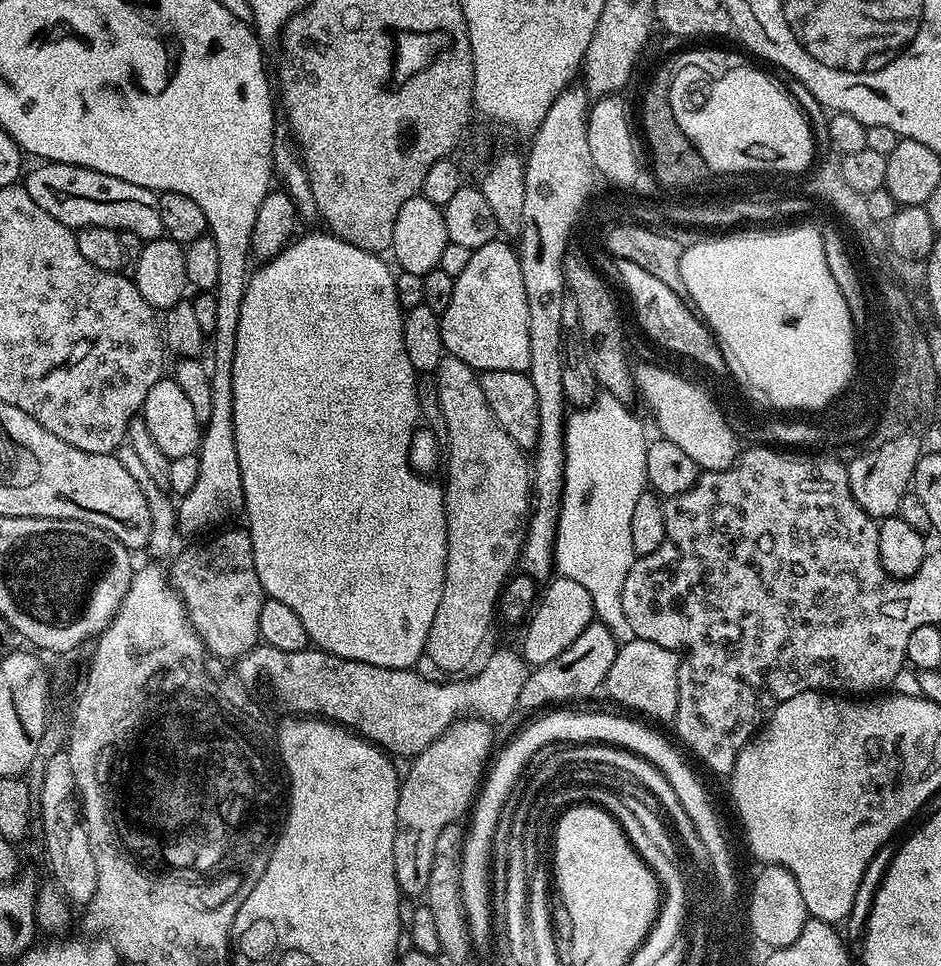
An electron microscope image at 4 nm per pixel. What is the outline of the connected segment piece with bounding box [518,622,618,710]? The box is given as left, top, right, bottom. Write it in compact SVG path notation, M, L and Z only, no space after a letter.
M593 622L590 626L586 626L586 630L574 642L570 642L570 646L566 646L566 650L562 650L562 654L558 654L558 658L550 658L550 662L545 664L537 664L531 669L526 684L522 687L519 707L523 708L540 708L536 710L544 710L549 706L568 706L571 700L584 700L587 696L592 696L596 691L604 688L604 680L610 674L610 666L614 666L614 658L618 641L614 638L614 634L610 634L610 630L606 625L599 622Z

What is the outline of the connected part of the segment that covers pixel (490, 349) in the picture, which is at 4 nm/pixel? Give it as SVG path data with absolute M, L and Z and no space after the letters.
M497 238L486 242L486 246L472 249L466 270L455 277L450 306L439 313L445 353L466 362L466 366L476 369L477 373L490 370L527 372L530 367L530 314L526 306L520 257L513 245L507 239Z

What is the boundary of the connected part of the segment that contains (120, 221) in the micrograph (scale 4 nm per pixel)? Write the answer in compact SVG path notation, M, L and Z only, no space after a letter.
M44 162L32 173L25 175L22 186L50 214L70 229L86 226L106 226L118 233L138 234L142 241L158 240L164 236L162 213L158 210L158 195L149 188L134 186L134 182L122 182L122 178L110 178L93 168L73 164Z

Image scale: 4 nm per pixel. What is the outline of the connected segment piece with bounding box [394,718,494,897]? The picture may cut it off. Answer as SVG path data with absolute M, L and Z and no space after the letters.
M477 718L456 720L436 741L411 757L408 773L403 773L396 811L394 870L405 897L423 897L428 891L430 866L434 866L434 842L446 826L473 807L493 755L493 725Z

